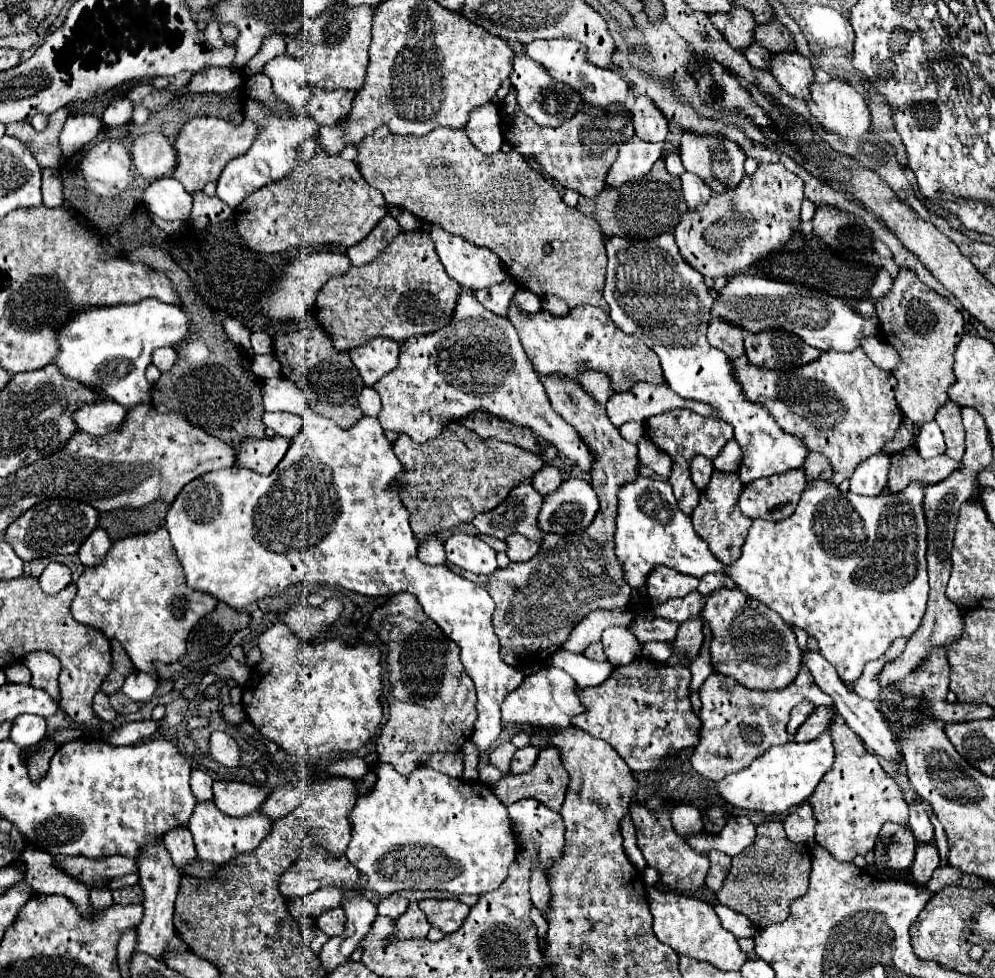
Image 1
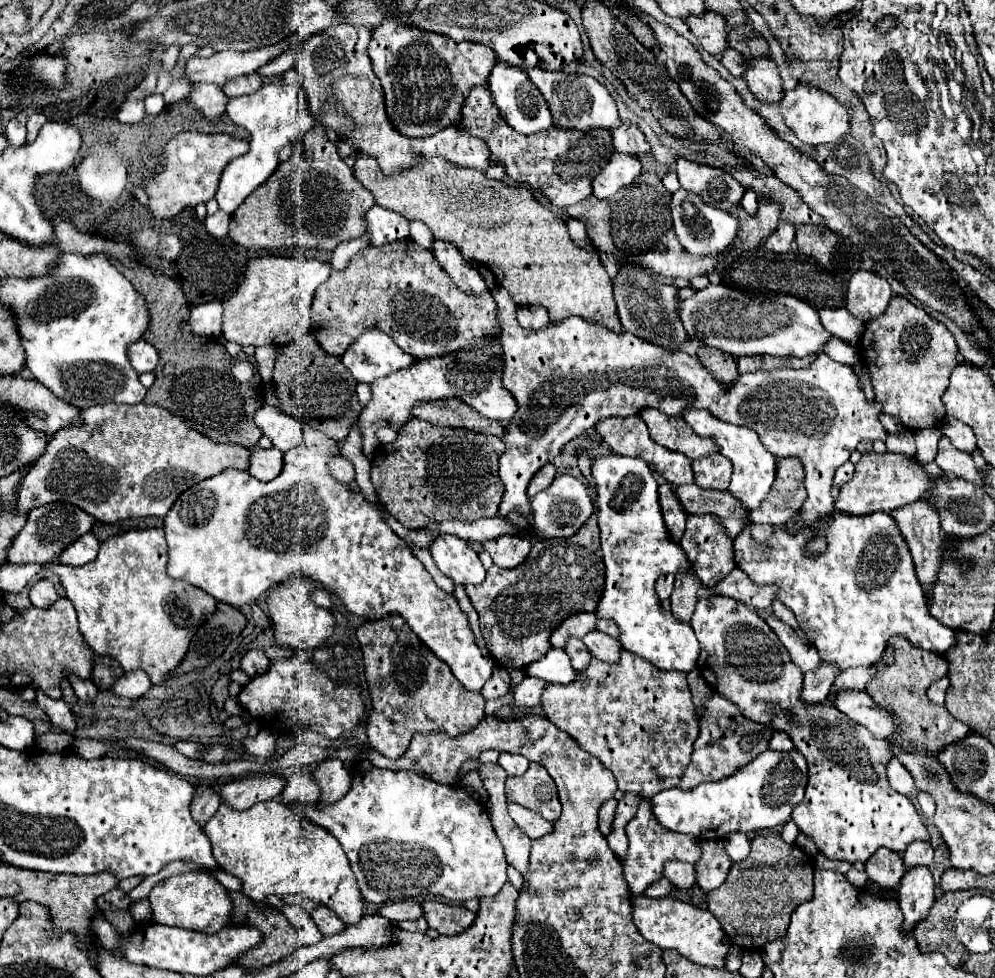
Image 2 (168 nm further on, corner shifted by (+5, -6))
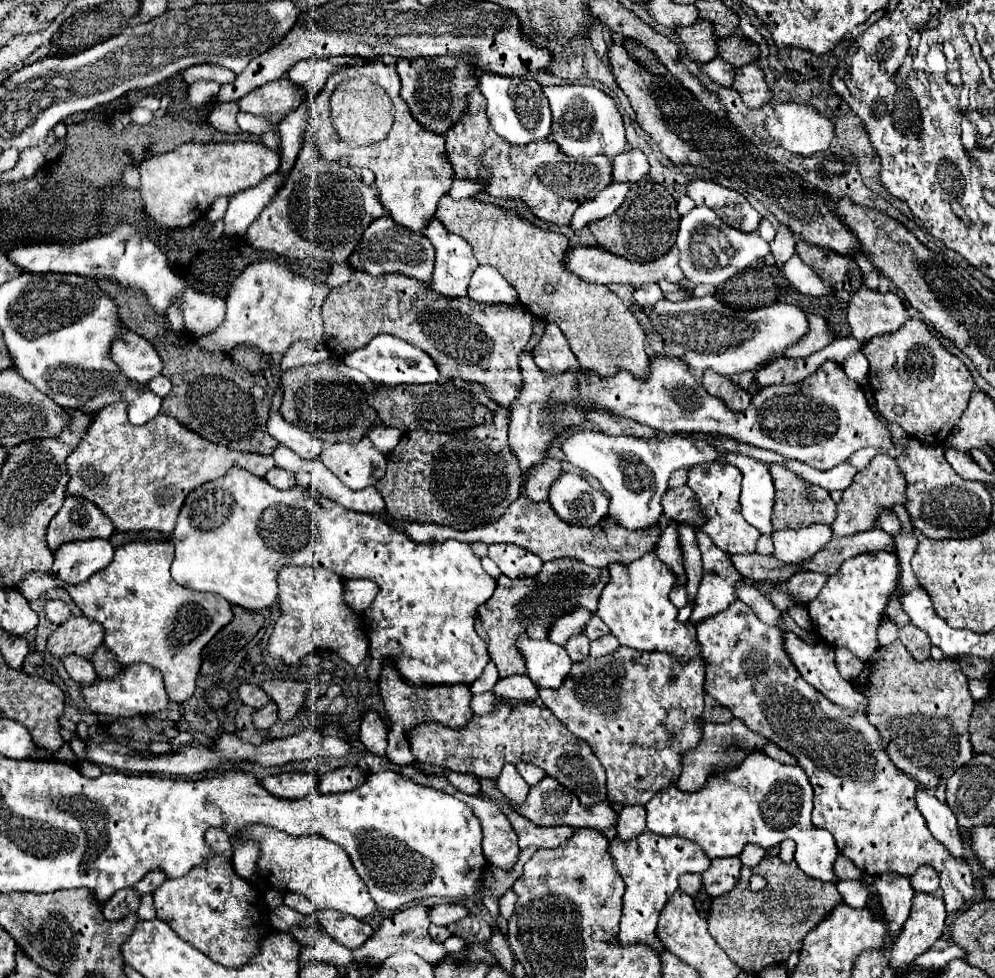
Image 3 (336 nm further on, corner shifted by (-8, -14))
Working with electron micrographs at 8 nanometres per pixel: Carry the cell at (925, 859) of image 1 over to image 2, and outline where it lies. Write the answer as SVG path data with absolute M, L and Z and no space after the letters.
M928 866L908 868L906 874L902 876L900 890L898 890L898 902L904 914L906 932L910 932L918 920L928 916L934 900L936 900L934 878L932 878L930 868Z

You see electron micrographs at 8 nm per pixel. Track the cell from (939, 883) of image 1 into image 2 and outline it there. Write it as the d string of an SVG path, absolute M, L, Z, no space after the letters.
M954 868L946 870L940 880L942 890L966 890L966 884L970 886L970 872L962 872Z

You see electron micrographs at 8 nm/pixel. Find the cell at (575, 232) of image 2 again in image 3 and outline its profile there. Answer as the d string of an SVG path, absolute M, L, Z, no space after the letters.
M577 246L577 248L569 248L567 256L565 256L565 268L567 272L579 276L581 280L587 282L595 282L595 284L611 284L611 282L619 282L619 284L629 284L629 286L637 286L637 284L647 284L647 282L659 282L659 280L667 280L667 282L683 282L683 272L679 272L679 252L675 252L675 248L671 248L671 252L667 252L663 258L655 260L655 262L629 262L621 256L615 256L603 248L585 248L585 246Z

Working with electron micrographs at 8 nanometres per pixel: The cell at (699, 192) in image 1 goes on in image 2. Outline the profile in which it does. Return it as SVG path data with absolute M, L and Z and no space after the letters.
M680 188L672 196L672 218L674 218L674 232L680 240L680 244L696 256L720 256L724 250L730 248L732 240L736 238L738 220L734 216L728 216L726 210L708 206L702 196L688 192Z

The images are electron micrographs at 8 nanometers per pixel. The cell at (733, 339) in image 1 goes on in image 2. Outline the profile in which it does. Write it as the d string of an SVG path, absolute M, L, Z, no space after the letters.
M700 344L698 356L706 368L710 368L712 376L716 380L722 380L722 384L728 384L738 378L738 358L732 354L726 354L718 348L708 348Z

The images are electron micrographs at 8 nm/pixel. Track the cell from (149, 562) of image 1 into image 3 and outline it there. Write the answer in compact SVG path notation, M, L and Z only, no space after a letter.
M131 542L115 550L115 558L107 568L99 570L95 576L91 576L89 580L85 580L75 588L67 588L67 584L59 584L55 576L51 576L49 572L43 576L29 574L21 582L19 592L31 602L31 600L37 600L45 590L53 586L63 586L69 592L71 600L77 604L77 608L83 612L83 616L97 620L105 628L105 644L111 652L117 654L117 660L123 666L129 666L135 662L145 662L155 666L163 674L165 690L169 698L177 704L183 704L195 692L195 680L201 668L201 650L225 624L231 622L233 612L231 612L231 604L217 594L201 594L179 586L169 572L173 556L175 556L175 548L171 542Z

